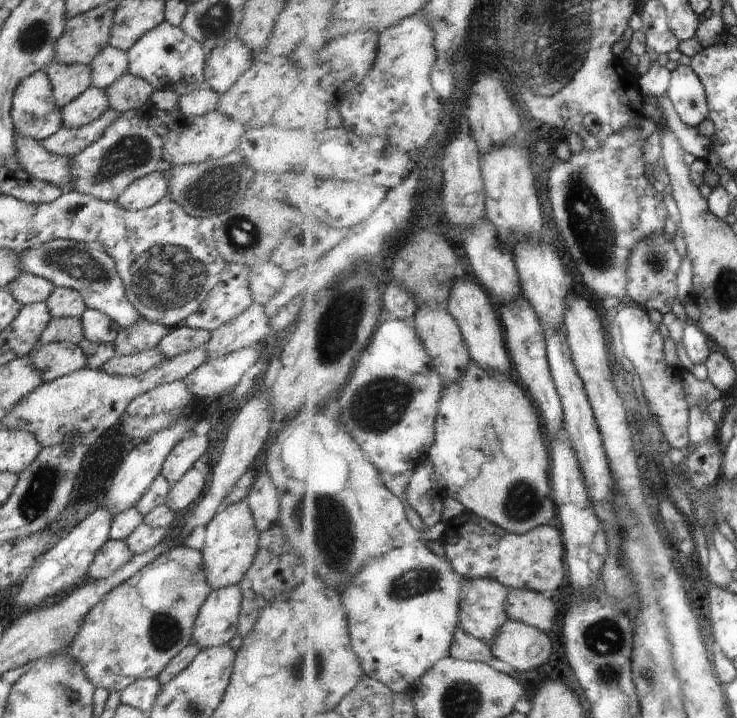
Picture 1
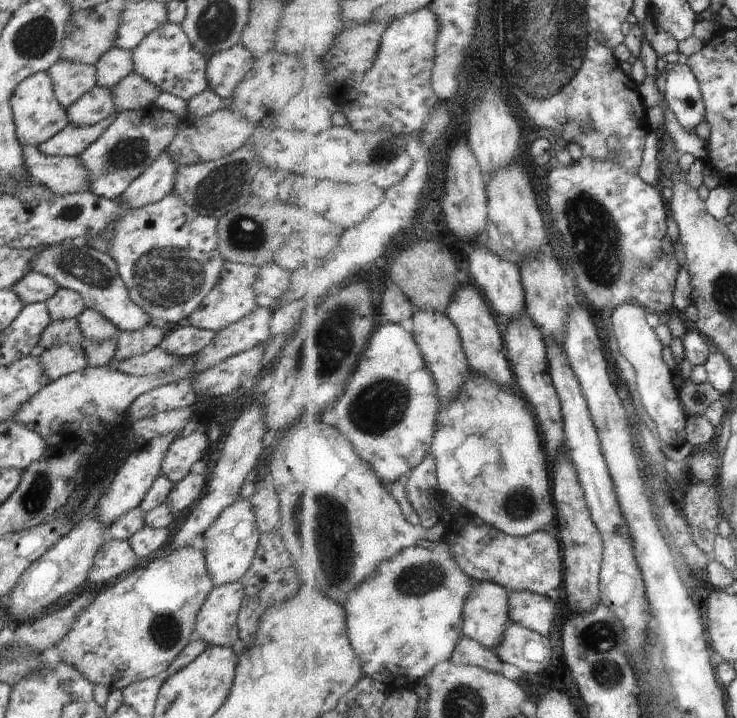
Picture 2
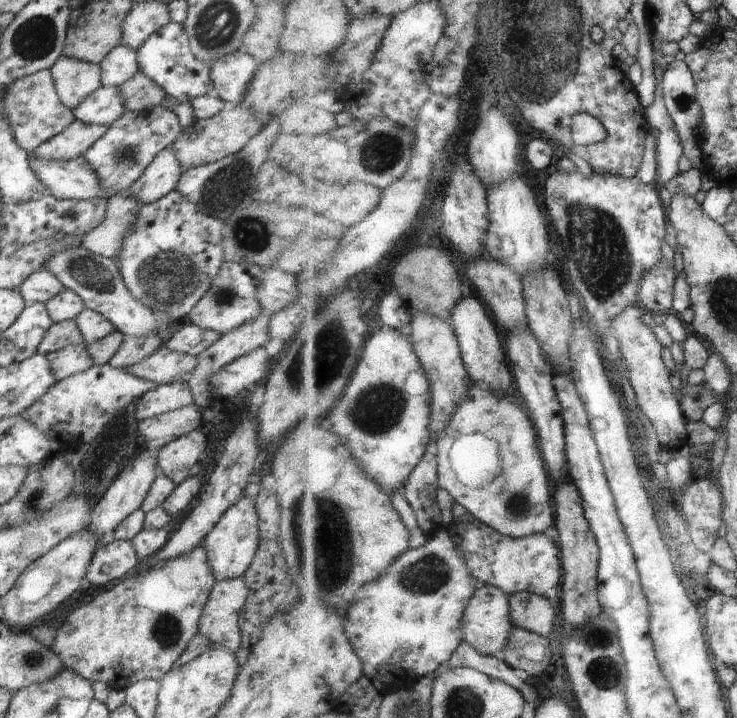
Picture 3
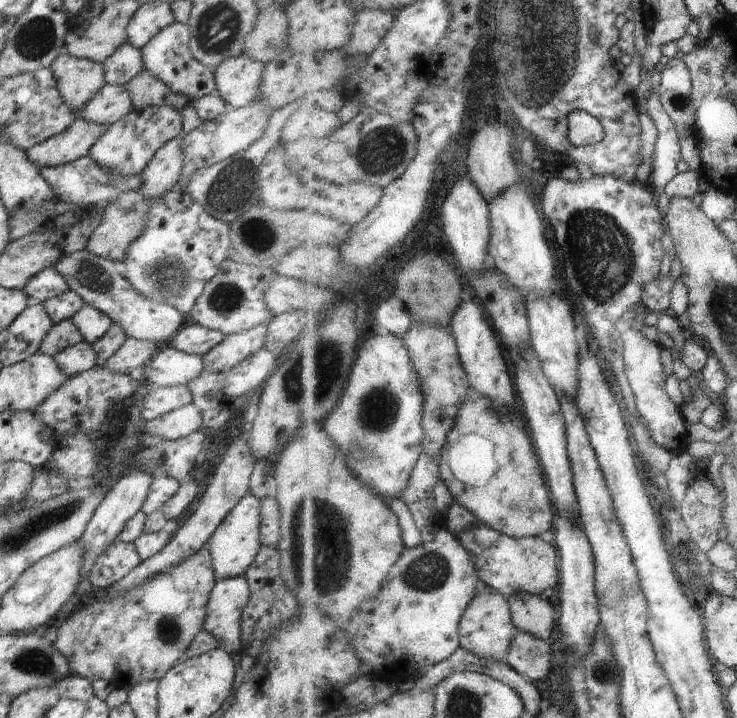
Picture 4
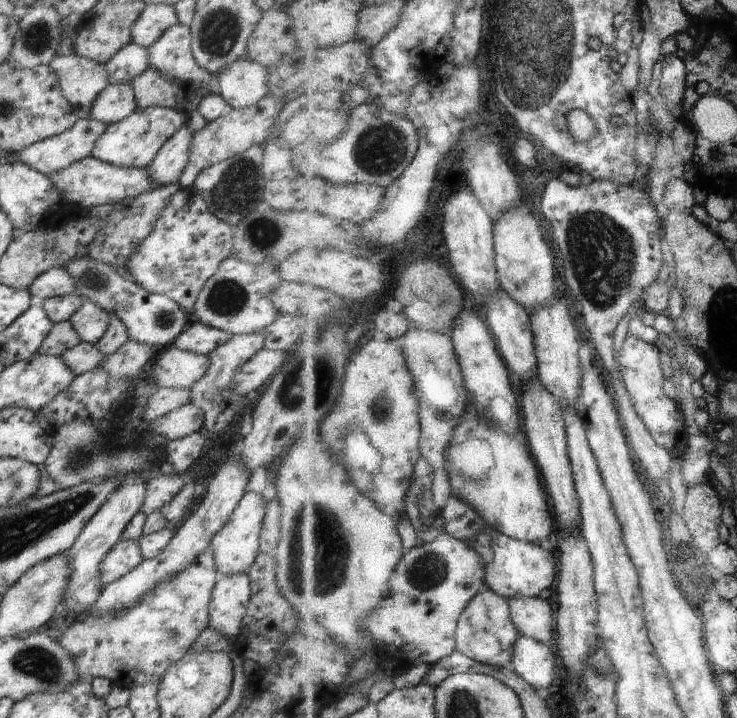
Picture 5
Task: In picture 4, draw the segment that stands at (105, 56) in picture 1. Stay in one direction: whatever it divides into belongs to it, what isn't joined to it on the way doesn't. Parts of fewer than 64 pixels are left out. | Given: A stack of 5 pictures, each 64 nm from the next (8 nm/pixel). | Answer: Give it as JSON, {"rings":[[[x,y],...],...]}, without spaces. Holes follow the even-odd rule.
{"rings":[[[124,43],[104,60],[103,67],[106,85],[125,86],[144,69],[142,52],[132,44]]]}

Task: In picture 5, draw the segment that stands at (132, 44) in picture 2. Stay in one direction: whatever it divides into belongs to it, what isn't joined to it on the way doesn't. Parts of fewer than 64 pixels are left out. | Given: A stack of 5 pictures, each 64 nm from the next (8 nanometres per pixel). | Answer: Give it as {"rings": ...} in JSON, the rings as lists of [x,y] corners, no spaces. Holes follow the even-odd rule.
{"rings":[[[150,4],[145,5],[132,26],[132,43],[136,43],[142,48],[148,48],[166,32],[168,28],[179,24],[178,16],[174,5],[168,4]]]}

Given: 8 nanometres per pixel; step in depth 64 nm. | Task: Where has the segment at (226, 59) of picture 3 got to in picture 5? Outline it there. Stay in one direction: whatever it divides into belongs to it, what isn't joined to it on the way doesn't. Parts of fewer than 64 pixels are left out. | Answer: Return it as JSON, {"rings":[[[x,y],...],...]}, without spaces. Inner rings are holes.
{"rings":[[[236,60],[216,75],[219,95],[232,109],[248,108],[268,95],[268,70],[252,60]]]}

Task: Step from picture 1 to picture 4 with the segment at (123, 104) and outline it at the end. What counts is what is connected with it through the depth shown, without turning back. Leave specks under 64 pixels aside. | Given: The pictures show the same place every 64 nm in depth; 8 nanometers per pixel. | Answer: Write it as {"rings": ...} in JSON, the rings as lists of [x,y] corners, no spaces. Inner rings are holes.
{"rings":[[[143,69],[130,82],[127,82],[124,88],[130,94],[132,111],[166,105],[180,112],[187,105],[191,106],[193,101],[186,96],[170,92],[170,88],[166,84],[162,84],[162,80],[152,76],[146,69]]]}

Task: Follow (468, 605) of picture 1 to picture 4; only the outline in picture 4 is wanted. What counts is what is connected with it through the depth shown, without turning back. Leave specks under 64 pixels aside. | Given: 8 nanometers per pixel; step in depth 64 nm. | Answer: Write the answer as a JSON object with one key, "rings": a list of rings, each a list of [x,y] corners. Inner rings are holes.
{"rings":[[[482,586],[474,602],[464,613],[460,623],[461,646],[477,654],[482,660],[500,660],[510,665],[510,651],[517,638],[518,628],[515,625],[510,601],[498,589]]]}

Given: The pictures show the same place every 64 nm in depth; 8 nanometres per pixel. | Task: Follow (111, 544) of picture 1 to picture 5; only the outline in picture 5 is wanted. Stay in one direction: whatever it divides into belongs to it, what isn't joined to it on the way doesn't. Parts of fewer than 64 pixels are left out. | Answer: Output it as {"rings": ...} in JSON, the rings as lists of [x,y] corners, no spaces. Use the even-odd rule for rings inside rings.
{"rings":[[[121,540],[117,542],[110,549],[110,552],[102,558],[102,562],[98,566],[100,584],[105,587],[115,580],[120,580],[120,578],[126,576],[126,573],[134,570],[142,561],[142,554],[140,554],[140,547],[137,541]]]}

